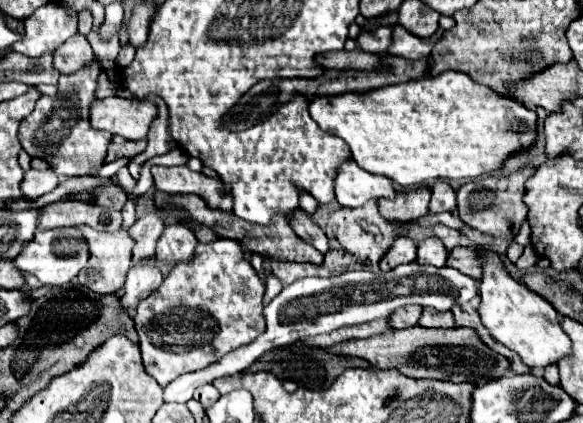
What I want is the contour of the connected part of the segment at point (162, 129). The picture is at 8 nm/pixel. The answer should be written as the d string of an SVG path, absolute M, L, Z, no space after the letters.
M156 97L151 100L158 108L158 116L153 120L148 132L148 144L144 152L134 157L129 165L130 174L136 179L139 179L142 165L150 158L158 155L163 155L170 152L176 142L169 133L168 110L165 102Z

